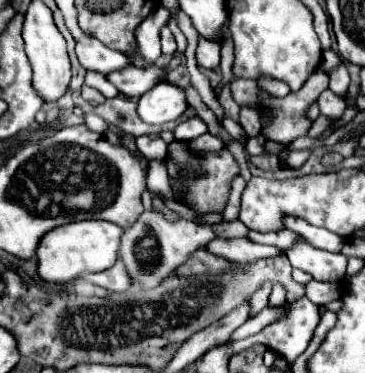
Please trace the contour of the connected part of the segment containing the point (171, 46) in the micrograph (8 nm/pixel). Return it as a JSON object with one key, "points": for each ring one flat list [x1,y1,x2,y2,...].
{"points":[[167,25,161,29,161,49,163,49,165,55,173,55,175,53,175,39,173,39,173,33,169,31]]}

